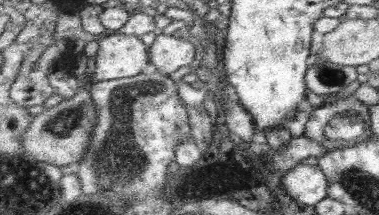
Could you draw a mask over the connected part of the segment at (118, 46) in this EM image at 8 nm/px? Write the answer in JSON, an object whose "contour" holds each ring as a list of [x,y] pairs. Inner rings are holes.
{"contour":[[[109,33],[98,43],[91,82],[134,77],[144,73],[144,67],[150,64],[150,47],[140,37]]]}

